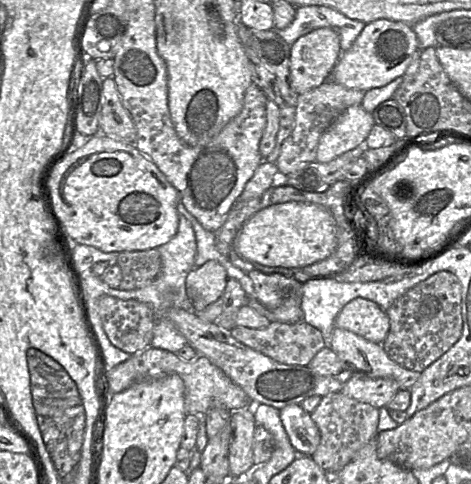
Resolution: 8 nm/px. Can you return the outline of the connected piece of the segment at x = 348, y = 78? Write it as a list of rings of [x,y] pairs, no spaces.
[[[378,19],[367,23],[352,46],[340,54],[330,79],[347,88],[362,91],[383,87],[405,74],[412,55],[418,50],[418,39],[411,25]]]

